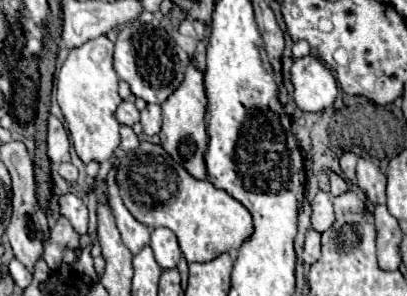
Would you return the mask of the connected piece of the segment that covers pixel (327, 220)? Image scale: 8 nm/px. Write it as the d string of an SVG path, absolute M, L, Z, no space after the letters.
M319 191L311 203L311 227L319 233L331 229L335 217L333 217L333 203L331 195L325 191Z

